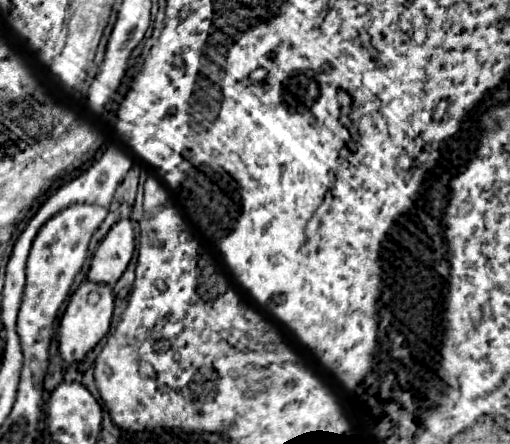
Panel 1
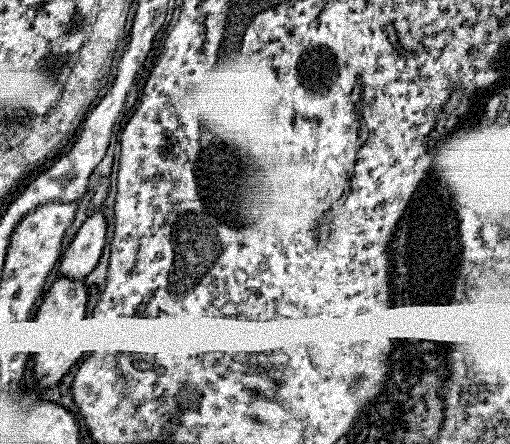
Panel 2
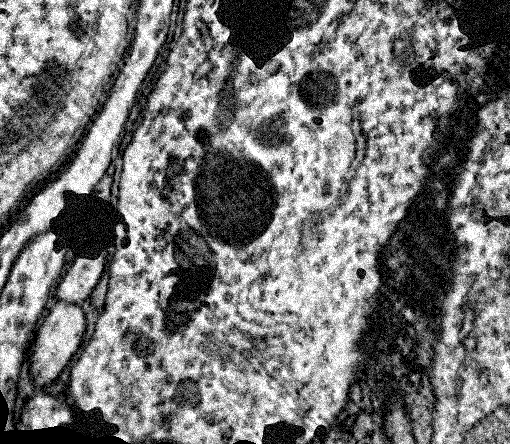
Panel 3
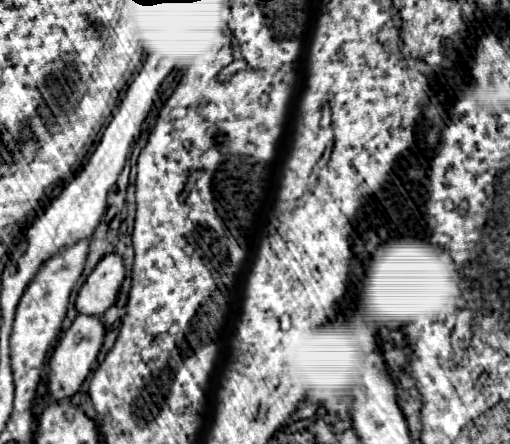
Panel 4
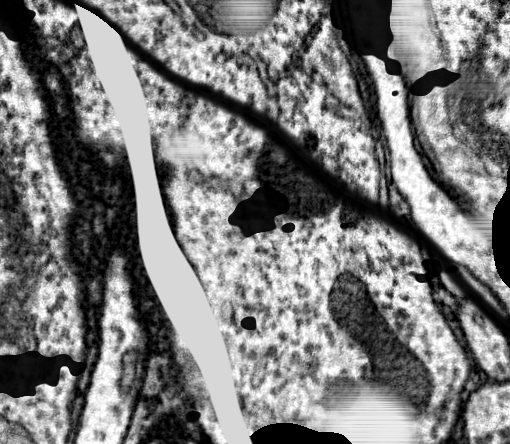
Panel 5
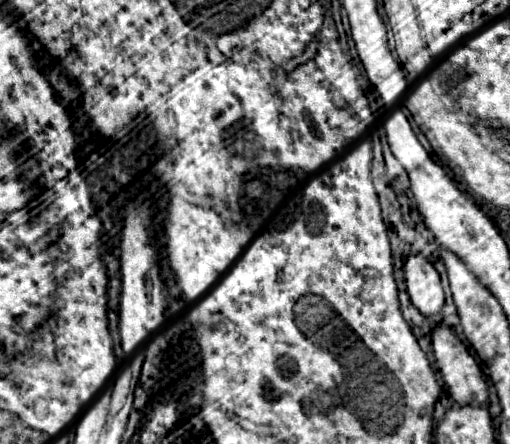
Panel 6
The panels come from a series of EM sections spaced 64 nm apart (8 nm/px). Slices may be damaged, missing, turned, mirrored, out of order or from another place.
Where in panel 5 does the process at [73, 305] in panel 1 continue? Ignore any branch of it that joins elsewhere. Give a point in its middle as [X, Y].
[488, 344]

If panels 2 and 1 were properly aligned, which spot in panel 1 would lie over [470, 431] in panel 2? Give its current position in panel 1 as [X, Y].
[447, 423]

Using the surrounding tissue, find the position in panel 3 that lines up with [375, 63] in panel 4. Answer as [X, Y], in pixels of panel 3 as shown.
[398, 68]

